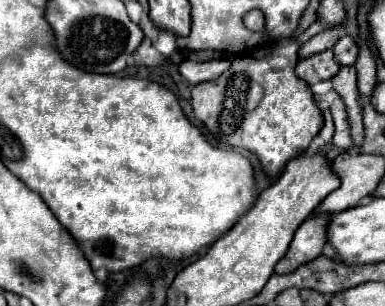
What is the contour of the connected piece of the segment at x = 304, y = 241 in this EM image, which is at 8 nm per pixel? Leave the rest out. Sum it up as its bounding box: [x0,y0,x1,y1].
[275,215,327,275]

